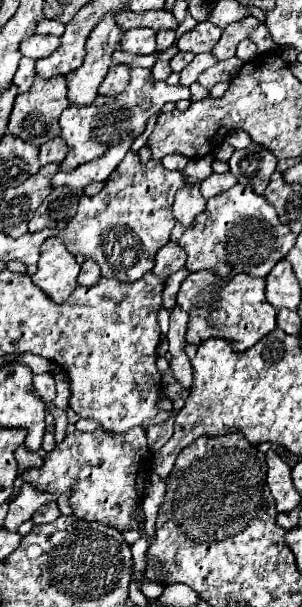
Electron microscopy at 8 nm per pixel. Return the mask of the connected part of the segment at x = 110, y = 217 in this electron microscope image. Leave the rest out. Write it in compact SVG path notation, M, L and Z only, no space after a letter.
M128 151L98 195L78 199L78 213L68 227L56 235L66 243L72 255L94 259L102 267L102 277L134 283L152 271L156 251L170 241L170 231L176 225L172 199L182 187L186 187L182 171L168 171L162 161L154 159L140 163L138 155Z

